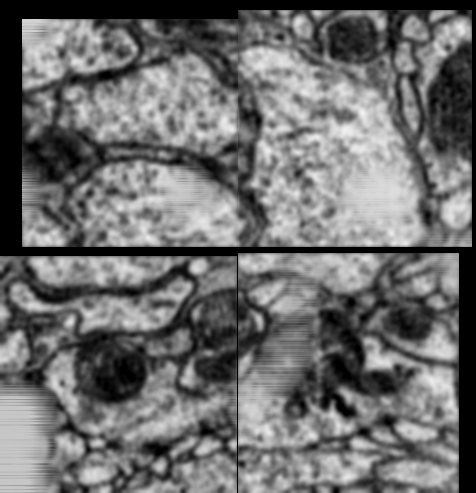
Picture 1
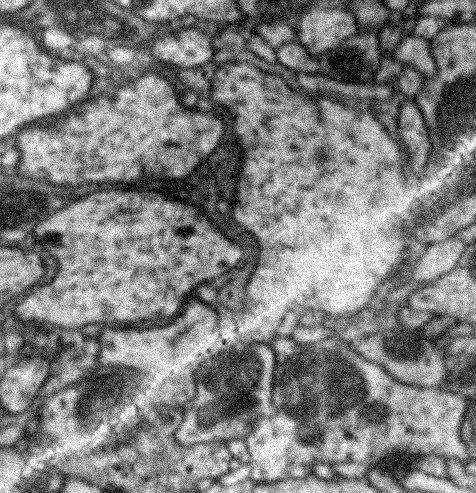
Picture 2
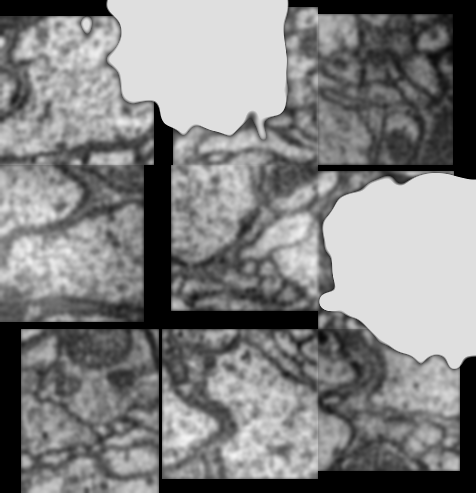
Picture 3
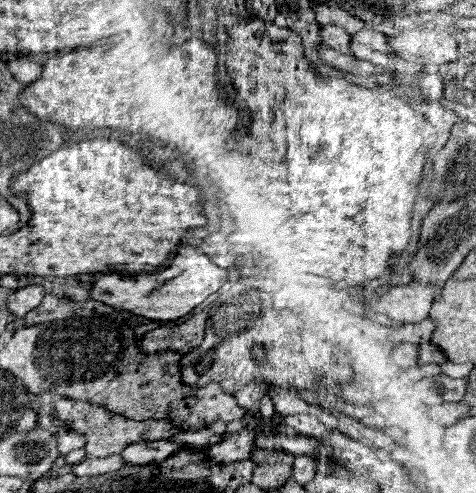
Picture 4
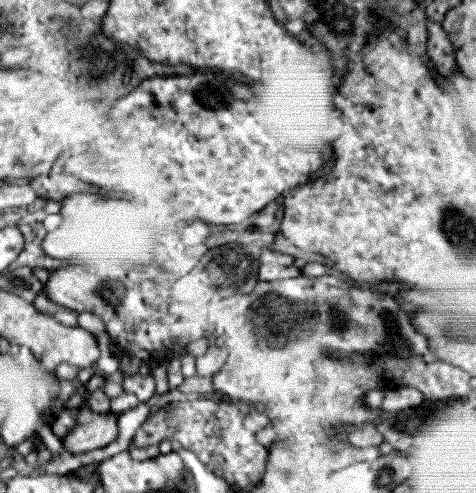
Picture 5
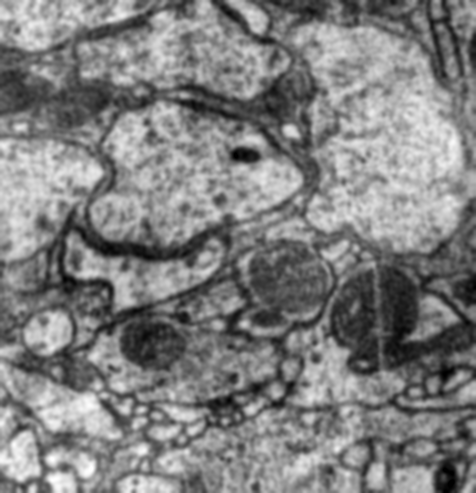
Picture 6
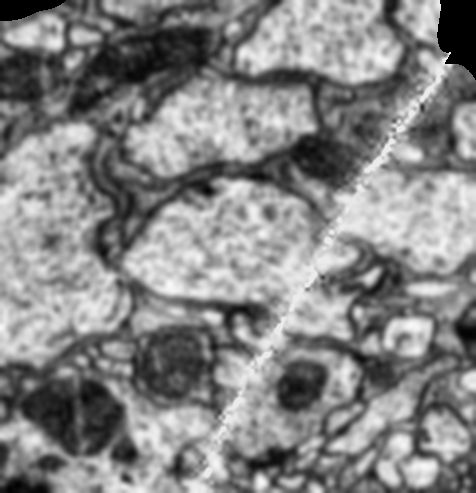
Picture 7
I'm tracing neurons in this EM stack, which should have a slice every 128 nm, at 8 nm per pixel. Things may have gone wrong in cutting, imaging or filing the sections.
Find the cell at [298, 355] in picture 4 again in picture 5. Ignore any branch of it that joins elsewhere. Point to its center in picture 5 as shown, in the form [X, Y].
[227, 269]

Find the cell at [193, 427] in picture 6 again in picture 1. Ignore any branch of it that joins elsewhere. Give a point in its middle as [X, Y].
[160, 465]

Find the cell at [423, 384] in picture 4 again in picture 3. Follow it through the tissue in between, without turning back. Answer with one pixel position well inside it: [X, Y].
[306, 18]

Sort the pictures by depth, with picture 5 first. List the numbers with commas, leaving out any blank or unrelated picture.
5, 7, 6, 1, 2, 3, 4

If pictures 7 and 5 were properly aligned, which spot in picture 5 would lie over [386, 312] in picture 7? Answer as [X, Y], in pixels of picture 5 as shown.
[18, 225]

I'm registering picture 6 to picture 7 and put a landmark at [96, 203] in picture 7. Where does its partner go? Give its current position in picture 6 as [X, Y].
[332, 114]

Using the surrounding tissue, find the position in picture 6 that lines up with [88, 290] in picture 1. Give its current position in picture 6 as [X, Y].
[125, 256]

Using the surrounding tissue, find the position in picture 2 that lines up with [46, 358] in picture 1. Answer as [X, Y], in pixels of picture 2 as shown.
[56, 396]

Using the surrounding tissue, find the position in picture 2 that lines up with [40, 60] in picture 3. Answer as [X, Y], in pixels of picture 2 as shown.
[52, 248]

